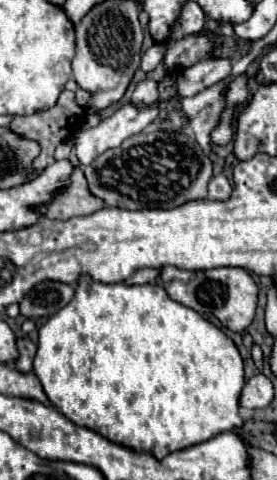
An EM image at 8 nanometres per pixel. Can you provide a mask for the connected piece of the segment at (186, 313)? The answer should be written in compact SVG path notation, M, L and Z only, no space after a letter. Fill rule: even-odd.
M81 276L79 284L77 284L77 290L75 290L75 298L65 308L61 308L57 314L53 314L41 326L37 356L35 356L35 362L33 362L33 372L41 380L49 402L65 418L69 418L73 424L89 428L89 430L101 434L103 438L107 438L107 440L111 440L119 446L131 448L133 452L151 452L151 456L155 456L157 460L163 460L163 456L167 456L171 452L207 442L207 440L211 440L213 436L217 436L221 432L243 426L243 418L239 416L239 396L241 396L241 390L245 386L245 376L243 376L243 360L241 360L241 354L239 354L237 346L215 324L207 322L195 310L171 300L167 296L165 288L159 286L159 284L127 288L125 284L101 284L101 282L91 280L89 276Z

